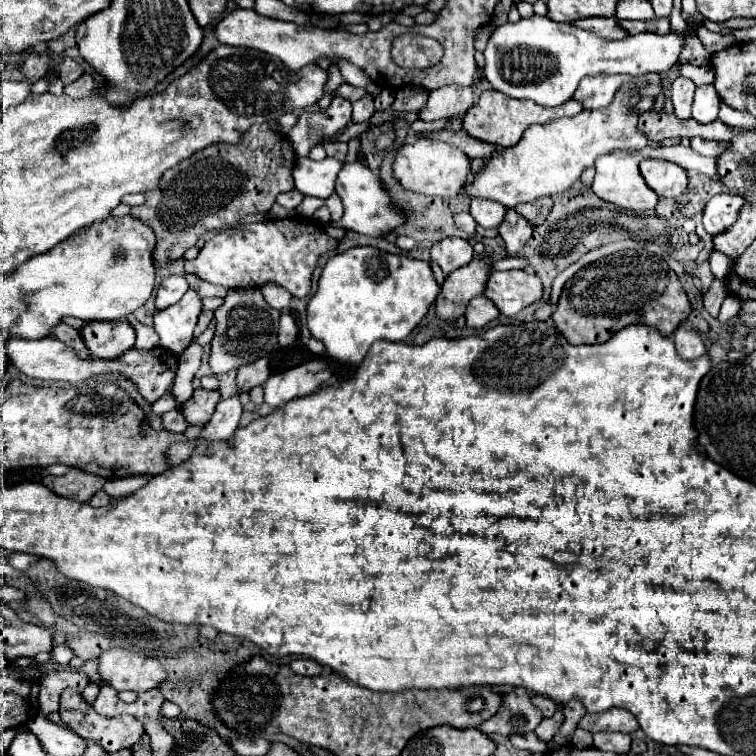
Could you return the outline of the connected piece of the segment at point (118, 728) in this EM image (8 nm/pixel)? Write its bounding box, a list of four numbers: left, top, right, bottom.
[60,691,144,753]

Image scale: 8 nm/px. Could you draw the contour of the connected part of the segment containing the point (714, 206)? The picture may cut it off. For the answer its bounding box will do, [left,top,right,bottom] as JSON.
[702,195,744,235]

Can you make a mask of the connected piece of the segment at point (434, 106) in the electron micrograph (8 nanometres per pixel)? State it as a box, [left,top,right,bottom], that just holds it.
[420,85,474,121]

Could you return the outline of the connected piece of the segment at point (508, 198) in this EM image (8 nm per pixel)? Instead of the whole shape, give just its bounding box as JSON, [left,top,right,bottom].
[466,87,648,209]

